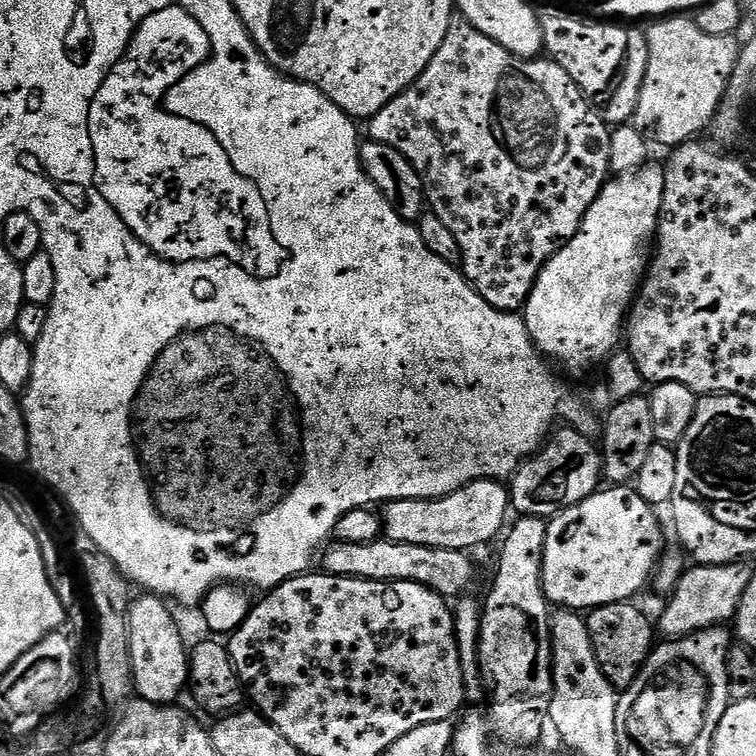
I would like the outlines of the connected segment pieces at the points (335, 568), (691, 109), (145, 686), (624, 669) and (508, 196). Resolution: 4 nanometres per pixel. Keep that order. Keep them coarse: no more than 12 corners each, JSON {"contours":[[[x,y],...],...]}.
{"contours":[[[387,538],[332,542],[323,571],[418,582],[445,598],[472,584],[471,555]],[[672,14],[647,29],[630,121],[665,150],[713,127],[742,47]],[[161,597],[128,612],[132,687],[175,705],[189,649]],[[632,602],[586,616],[598,665],[628,688],[658,640]],[[463,18],[367,139],[503,312],[578,234],[610,125]]]}

